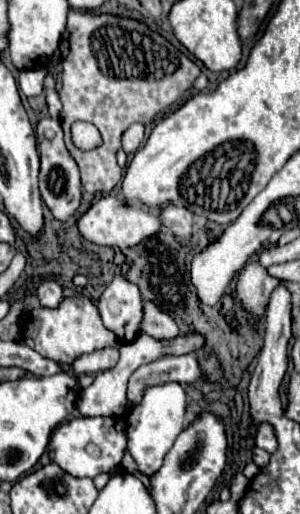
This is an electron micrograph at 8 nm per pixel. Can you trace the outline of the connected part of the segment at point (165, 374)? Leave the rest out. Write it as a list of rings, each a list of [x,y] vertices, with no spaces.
[[[190,353],[180,357],[162,357],[160,361],[152,361],[148,365],[138,367],[128,381],[128,403],[124,415],[132,411],[132,405],[140,405],[140,397],[144,397],[144,389],[148,385],[166,385],[168,381],[176,383],[194,383],[200,379],[198,359]]]

